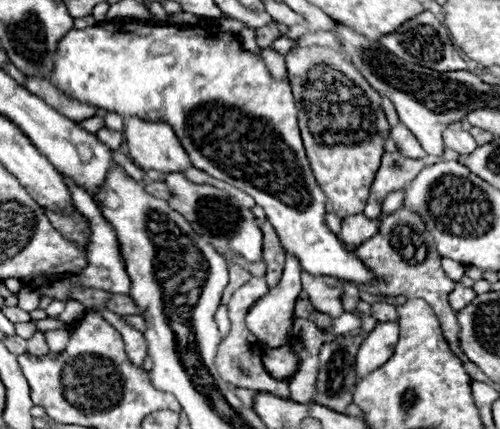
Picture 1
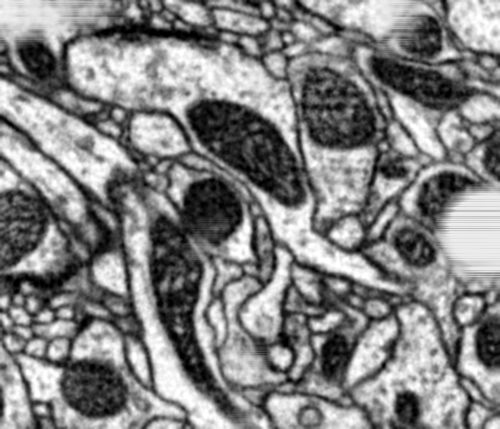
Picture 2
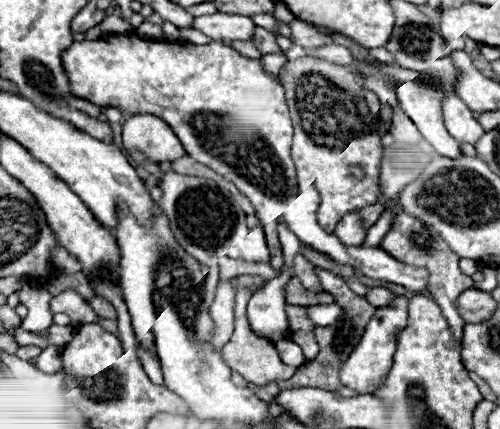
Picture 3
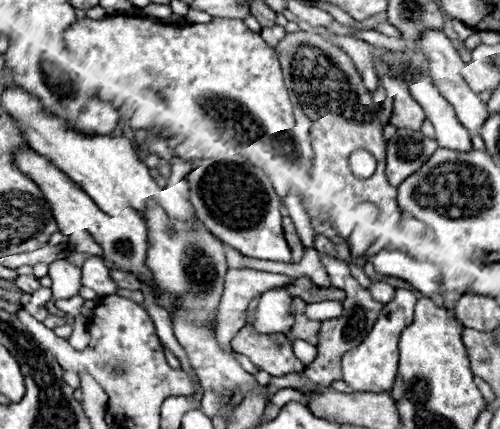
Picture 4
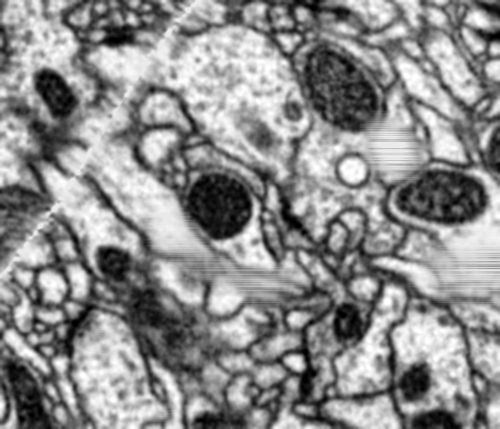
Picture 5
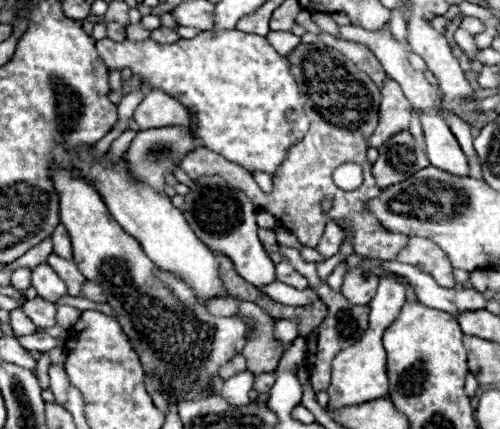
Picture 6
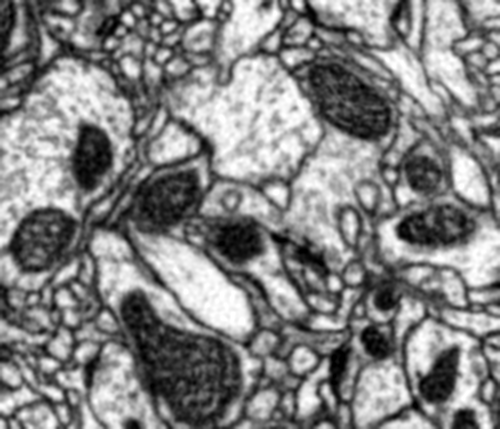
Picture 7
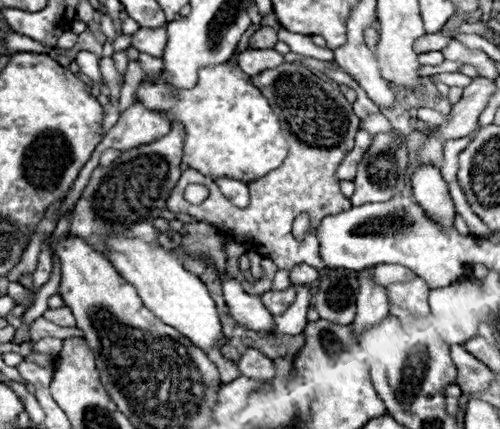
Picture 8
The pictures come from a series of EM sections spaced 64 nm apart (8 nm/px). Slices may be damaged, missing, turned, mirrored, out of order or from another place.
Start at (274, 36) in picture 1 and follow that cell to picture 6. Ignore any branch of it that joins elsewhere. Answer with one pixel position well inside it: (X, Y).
(283, 20)

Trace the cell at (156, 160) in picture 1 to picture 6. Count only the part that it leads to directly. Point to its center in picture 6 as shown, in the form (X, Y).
(158, 109)

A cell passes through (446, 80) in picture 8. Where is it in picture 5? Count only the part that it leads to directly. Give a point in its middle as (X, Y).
(496, 49)

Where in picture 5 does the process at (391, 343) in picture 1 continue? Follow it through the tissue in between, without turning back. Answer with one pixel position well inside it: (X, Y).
(365, 369)

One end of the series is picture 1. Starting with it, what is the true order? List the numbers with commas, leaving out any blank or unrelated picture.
1, 2, 3, 4, 5, 6, 7, 8

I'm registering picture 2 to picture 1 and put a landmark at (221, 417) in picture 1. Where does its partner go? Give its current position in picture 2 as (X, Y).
(226, 420)

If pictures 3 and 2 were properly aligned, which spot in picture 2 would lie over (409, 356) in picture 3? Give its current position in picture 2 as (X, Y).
(402, 363)

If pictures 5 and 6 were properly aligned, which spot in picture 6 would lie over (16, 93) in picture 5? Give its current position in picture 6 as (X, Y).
(20, 88)

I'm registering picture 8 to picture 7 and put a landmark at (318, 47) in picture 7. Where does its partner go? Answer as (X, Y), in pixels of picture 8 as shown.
(282, 55)

